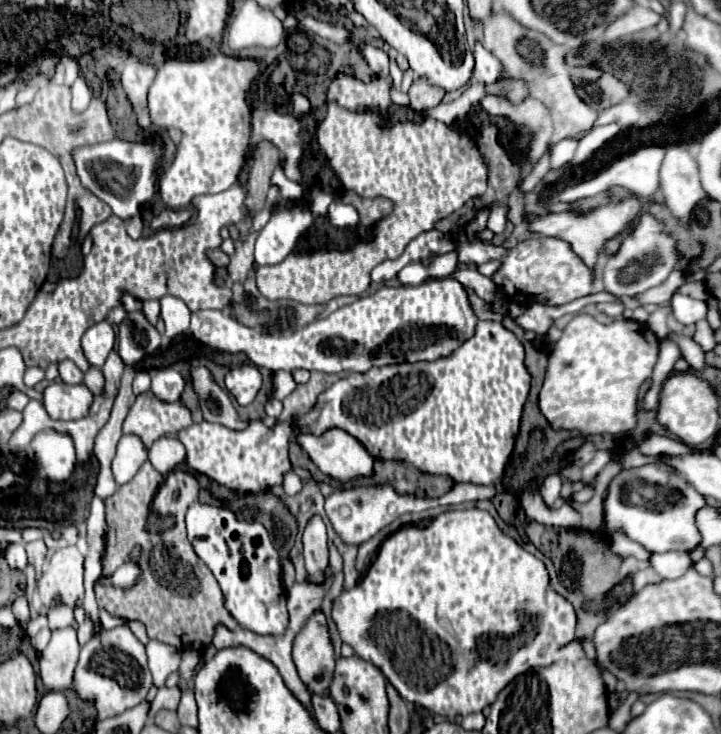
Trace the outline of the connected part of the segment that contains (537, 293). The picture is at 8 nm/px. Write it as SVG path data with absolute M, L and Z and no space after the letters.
M540 237L520 241L508 251L502 267L494 275L494 283L506 297L524 297L532 303L564 305L592 293L592 269L572 251L570 243L558 237Z

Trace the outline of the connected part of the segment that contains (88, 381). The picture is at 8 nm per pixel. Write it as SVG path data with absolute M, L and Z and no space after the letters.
M90 367L90 369L84 373L84 385L86 385L94 395L104 393L104 375L102 375L102 371L96 369L96 367Z

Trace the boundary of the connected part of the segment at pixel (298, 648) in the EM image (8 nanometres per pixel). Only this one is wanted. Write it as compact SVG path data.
M320 611L294 637L294 663L310 693L328 695L328 685L334 675L334 651L328 639L326 617Z

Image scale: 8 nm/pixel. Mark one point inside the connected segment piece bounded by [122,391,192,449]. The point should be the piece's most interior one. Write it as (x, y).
(149, 418)

